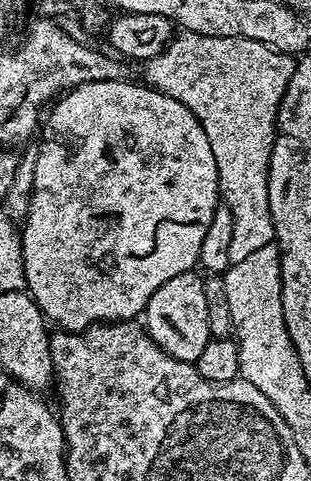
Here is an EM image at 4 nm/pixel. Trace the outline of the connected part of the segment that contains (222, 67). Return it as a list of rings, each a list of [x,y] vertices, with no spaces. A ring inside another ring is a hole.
[[[184,32],[182,36],[180,41],[172,40],[155,58],[146,60],[142,66],[142,80],[158,93],[169,95],[189,107],[189,111],[193,111],[193,115],[201,123],[209,139],[209,147],[213,147],[213,159],[217,159],[222,204],[231,212],[233,239],[229,242],[229,259],[231,263],[241,263],[241,259],[254,255],[258,249],[275,241],[275,228],[269,211],[267,176],[271,148],[277,132],[279,107],[287,88],[283,85],[283,77],[271,77],[271,73],[275,73],[275,57],[271,57],[270,45],[250,41],[248,37],[204,37],[198,41],[194,33]],[[199,49],[207,53],[207,57],[199,57]],[[235,69],[243,73],[239,81],[235,81],[235,77],[227,77],[227,73],[235,73]]]

